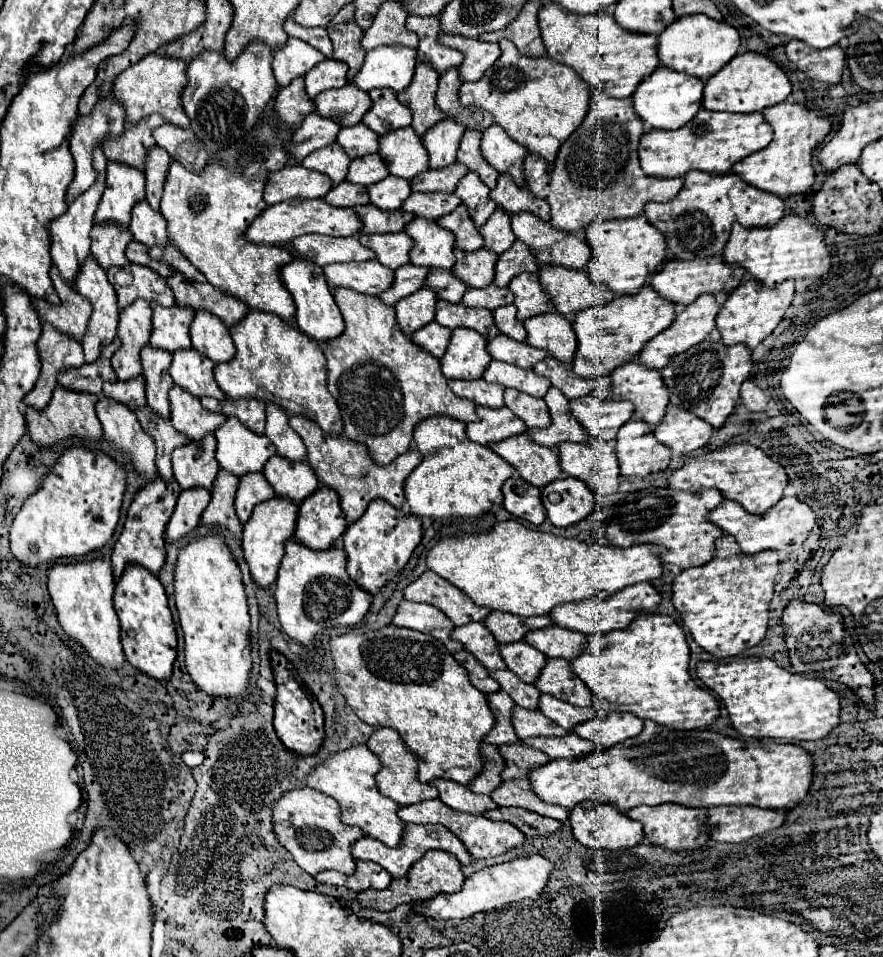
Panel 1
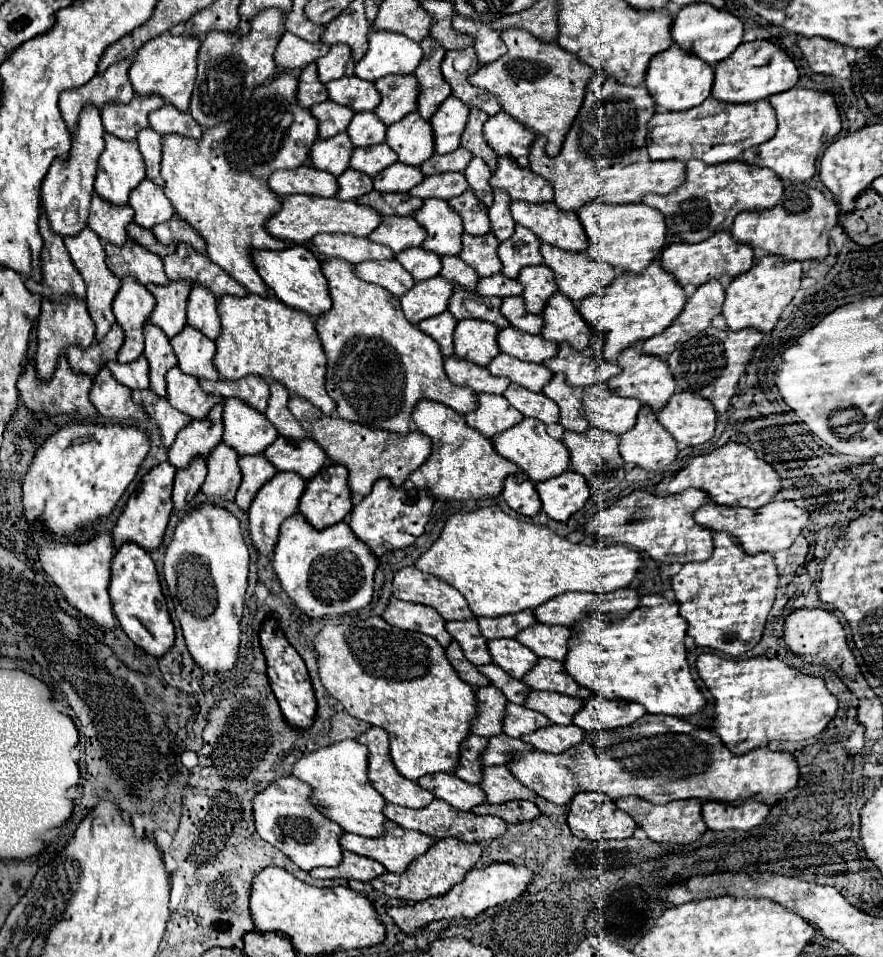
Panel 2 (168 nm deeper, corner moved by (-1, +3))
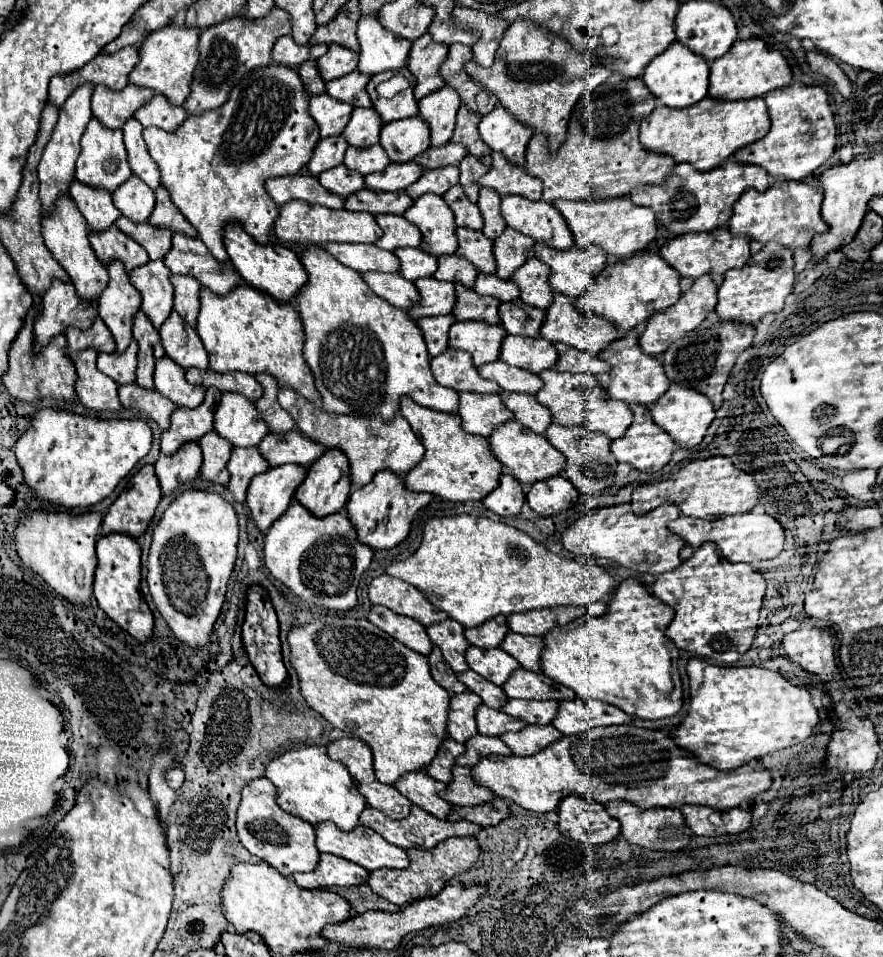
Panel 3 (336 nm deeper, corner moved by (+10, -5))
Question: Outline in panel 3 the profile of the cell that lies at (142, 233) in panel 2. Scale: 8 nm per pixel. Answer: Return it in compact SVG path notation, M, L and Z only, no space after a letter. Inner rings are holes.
M120 217L116 221L116 229L132 237L136 243L140 243L150 259L164 259L164 255L170 251L170 229L158 229L148 223L132 223L126 217Z

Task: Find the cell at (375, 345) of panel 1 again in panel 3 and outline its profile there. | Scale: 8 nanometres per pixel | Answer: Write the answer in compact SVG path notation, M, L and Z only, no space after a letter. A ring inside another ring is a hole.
M308 247L302 255L302 265L308 273L308 283L298 293L298 309L304 325L304 359L314 373L316 389L322 395L322 409L336 415L362 415L392 421L398 413L400 397L408 395L414 403L442 413L458 413L458 393L436 383L430 371L430 357L420 329L408 315L380 299L360 279L358 271L336 261L322 247Z

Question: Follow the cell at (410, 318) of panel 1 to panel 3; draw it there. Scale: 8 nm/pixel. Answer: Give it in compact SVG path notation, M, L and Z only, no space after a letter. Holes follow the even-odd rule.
M426 277L426 279L416 279L414 285L420 293L420 299L414 307L408 309L410 319L448 315L452 311L454 301L456 301L454 283L438 281L434 277Z

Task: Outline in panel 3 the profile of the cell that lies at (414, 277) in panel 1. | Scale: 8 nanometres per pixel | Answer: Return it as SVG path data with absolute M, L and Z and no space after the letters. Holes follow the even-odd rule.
M406 247L406 249L396 249L394 255L398 257L400 261L400 269L398 273L408 279L408 281L416 281L420 277L432 277L434 271L436 271L436 257L424 253L422 249L412 249L412 247Z

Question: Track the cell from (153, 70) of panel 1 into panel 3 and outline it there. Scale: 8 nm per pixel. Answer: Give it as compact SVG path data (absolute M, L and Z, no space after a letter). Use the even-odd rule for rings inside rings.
M168 25L148 35L140 47L140 61L128 75L128 83L136 87L148 87L158 95L164 95L170 105L182 105L190 93L192 73L198 63L198 29Z

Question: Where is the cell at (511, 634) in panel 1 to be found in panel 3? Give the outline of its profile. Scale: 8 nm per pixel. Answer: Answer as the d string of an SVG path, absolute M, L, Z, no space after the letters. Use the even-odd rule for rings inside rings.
M498 615L478 627L464 631L468 643L476 647L498 647L506 637L506 633L508 633L508 623L504 615Z

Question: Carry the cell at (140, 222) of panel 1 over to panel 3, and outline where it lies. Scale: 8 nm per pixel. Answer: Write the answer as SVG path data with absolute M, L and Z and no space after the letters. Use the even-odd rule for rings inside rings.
M132 175L124 185L120 185L120 189L112 193L112 199L114 205L122 211L122 215L134 223L148 221L156 203L154 191L136 175Z

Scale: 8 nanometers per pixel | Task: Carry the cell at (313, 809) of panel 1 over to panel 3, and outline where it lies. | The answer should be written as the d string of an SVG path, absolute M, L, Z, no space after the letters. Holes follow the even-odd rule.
M266 777L250 781L242 789L242 803L238 807L236 829L242 845L256 857L264 859L268 865L278 869L282 875L290 877L294 873L312 871L320 863L320 851L314 845L316 831L308 821L286 813L276 805L276 787Z

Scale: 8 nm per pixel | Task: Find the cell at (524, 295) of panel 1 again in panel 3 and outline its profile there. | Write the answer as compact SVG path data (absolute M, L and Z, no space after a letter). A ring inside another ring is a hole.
M536 257L528 259L526 265L522 265L512 275L512 281L520 289L520 301L546 311L548 305L552 303L552 289L548 285L548 275L550 275L548 265L536 261Z

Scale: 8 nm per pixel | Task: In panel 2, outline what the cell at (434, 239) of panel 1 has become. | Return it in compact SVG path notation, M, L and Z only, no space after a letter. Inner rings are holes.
M437 197L427 199L415 213L415 219L427 229L427 239L421 245L423 249L429 249L439 257L459 255L463 221L447 201Z

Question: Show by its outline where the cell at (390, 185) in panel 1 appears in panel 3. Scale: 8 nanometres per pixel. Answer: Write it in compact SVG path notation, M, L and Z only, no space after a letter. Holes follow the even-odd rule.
M390 163L384 171L370 173L364 177L366 189L372 191L402 191L422 175L418 163Z

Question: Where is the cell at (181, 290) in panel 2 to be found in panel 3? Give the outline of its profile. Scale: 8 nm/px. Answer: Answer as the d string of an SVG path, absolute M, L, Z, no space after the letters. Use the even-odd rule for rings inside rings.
M148 261L130 273L132 285L142 295L142 311L156 329L162 327L172 311L174 287L170 283L170 269L162 261Z

